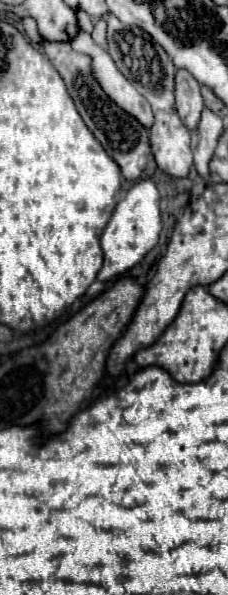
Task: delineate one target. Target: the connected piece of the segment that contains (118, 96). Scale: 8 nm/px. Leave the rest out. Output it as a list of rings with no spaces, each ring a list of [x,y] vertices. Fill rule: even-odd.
[[[79,31],[79,35],[71,41],[75,51],[87,53],[93,57],[93,75],[97,77],[99,85],[103,87],[103,91],[121,107],[125,109],[129,115],[133,115],[137,121],[141,121],[141,125],[145,125],[145,129],[149,129],[153,125],[153,113],[151,113],[151,105],[147,103],[147,99],[143,95],[137,93],[137,89],[121,75],[121,71],[115,67],[113,59],[107,55],[107,51],[103,51],[89,33]]]

